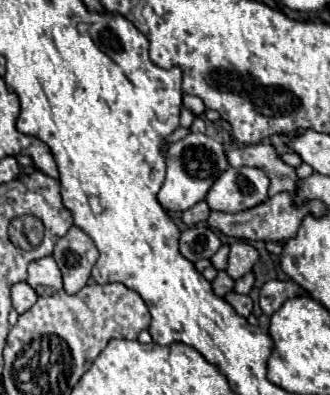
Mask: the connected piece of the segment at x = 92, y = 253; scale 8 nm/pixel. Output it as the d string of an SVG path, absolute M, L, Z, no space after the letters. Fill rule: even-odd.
M71 227L69 233L57 241L53 257L63 273L63 289L67 293L77 293L87 285L99 251L83 229Z

